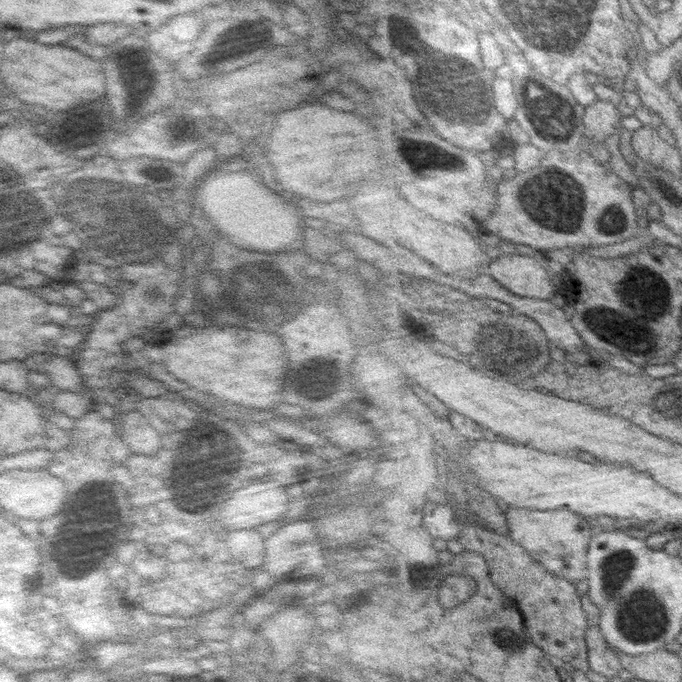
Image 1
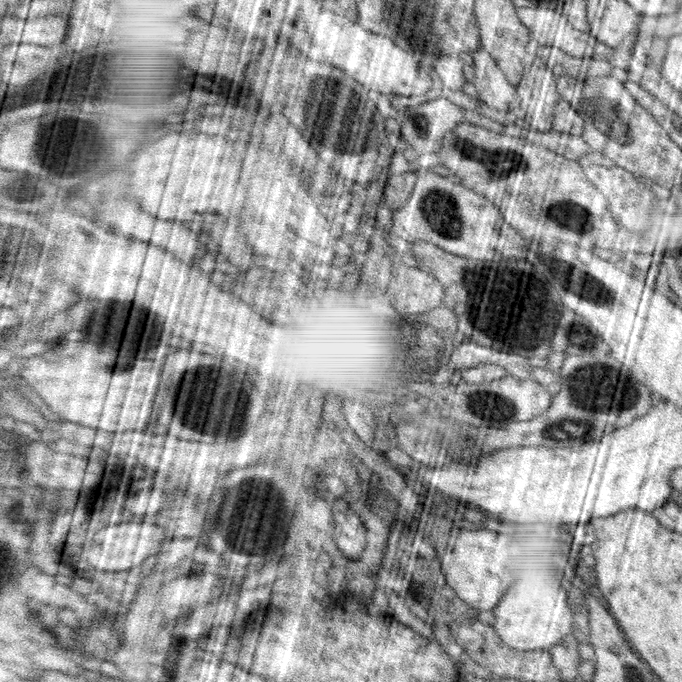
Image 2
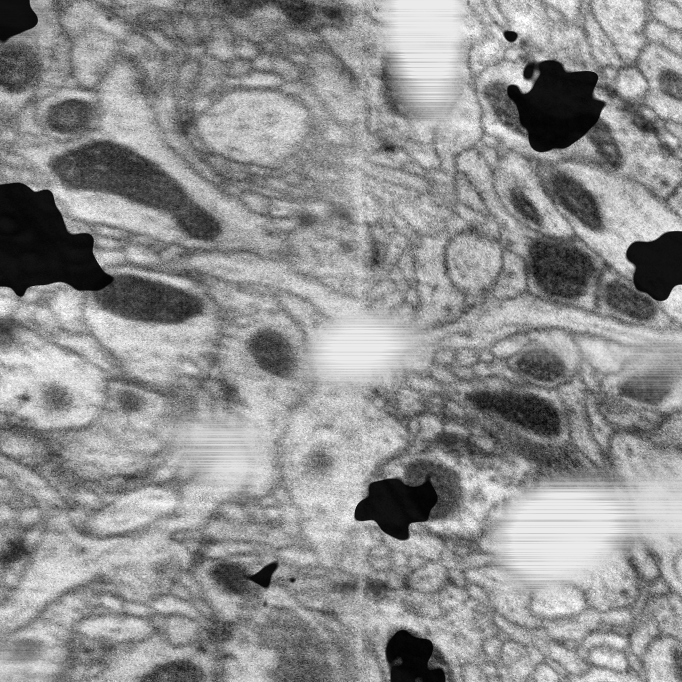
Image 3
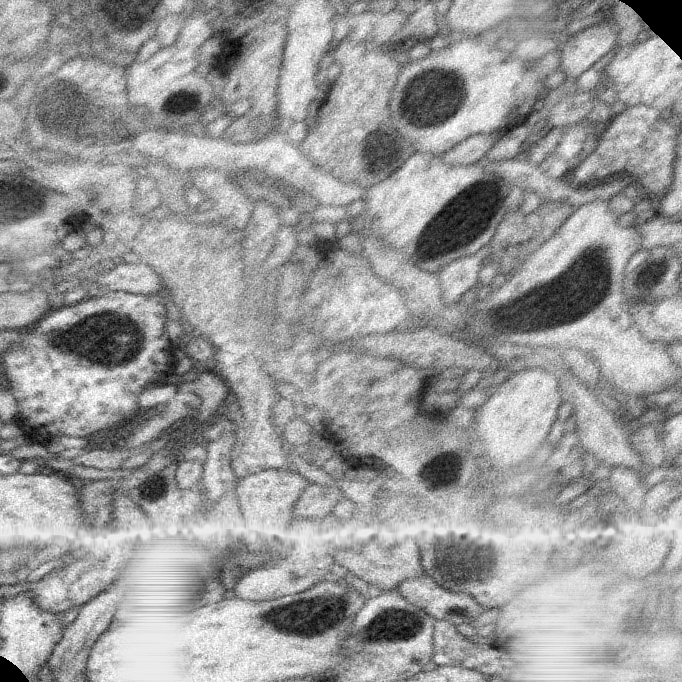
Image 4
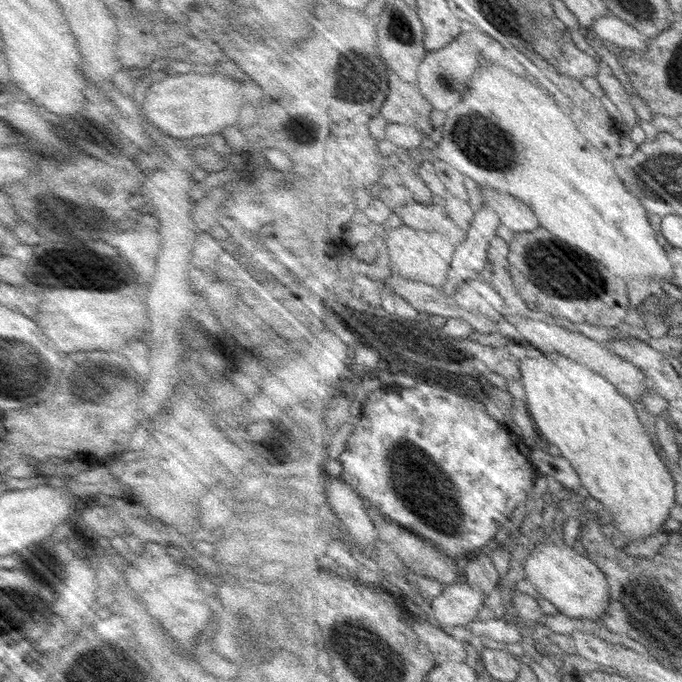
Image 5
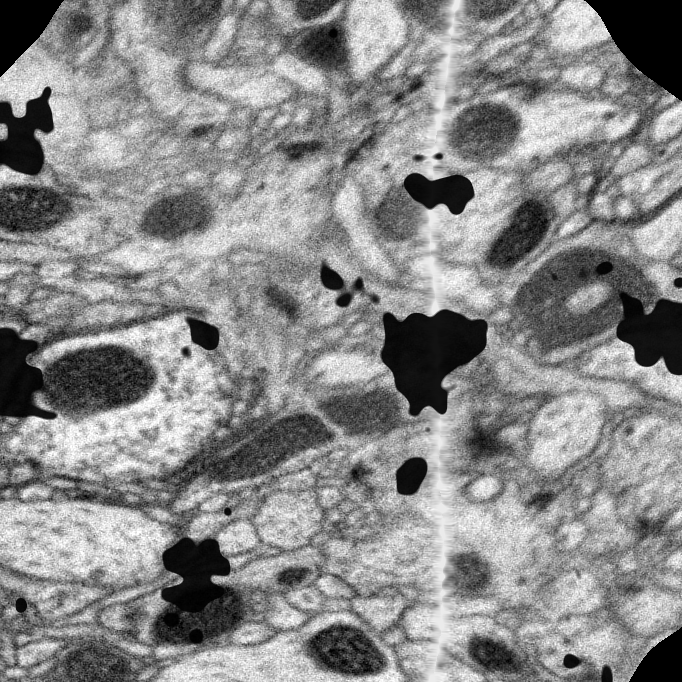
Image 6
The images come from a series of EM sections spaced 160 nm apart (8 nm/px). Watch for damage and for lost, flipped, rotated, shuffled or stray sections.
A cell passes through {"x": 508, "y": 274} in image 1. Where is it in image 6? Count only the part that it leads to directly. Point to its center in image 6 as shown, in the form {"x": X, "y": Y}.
{"x": 288, "y": 521}

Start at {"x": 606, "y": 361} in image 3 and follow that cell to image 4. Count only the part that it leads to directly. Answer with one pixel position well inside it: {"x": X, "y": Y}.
{"x": 72, "y": 586}

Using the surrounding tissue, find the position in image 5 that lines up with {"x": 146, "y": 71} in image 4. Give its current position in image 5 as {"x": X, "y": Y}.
{"x": 169, "y": 606}

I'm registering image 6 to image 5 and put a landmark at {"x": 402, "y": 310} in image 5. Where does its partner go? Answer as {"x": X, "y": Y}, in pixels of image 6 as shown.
{"x": 264, "y": 479}

